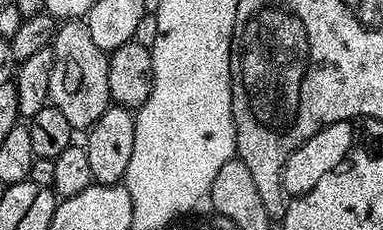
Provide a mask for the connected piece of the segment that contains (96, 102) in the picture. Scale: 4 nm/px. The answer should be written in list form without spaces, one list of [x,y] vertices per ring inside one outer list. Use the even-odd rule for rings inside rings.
[[[67,20],[56,29],[50,43],[53,52],[53,72],[49,72],[48,103],[69,120],[72,131],[86,132],[112,105],[109,92],[108,55],[89,36],[86,21]]]

